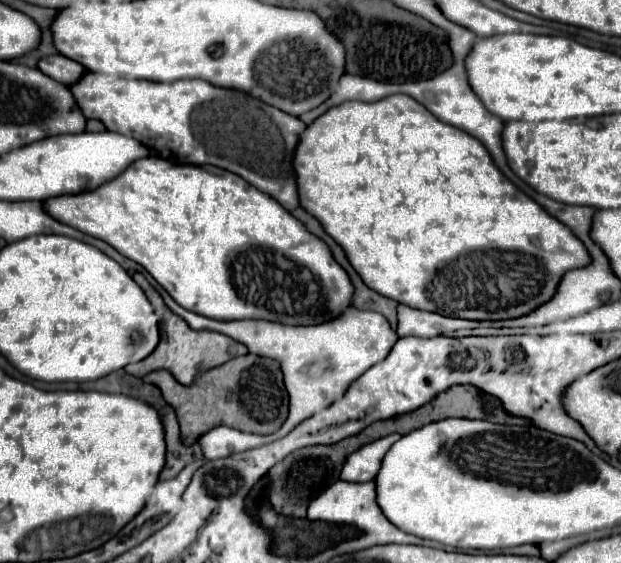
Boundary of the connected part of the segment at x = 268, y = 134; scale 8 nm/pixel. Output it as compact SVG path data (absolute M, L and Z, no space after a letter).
M86 71L70 85L70 93L86 119L100 119L108 131L138 139L148 149L156 149L162 159L226 169L276 199L286 211L298 207L292 157L298 133L306 129L298 117L244 91L216 87L204 79L156 83Z

